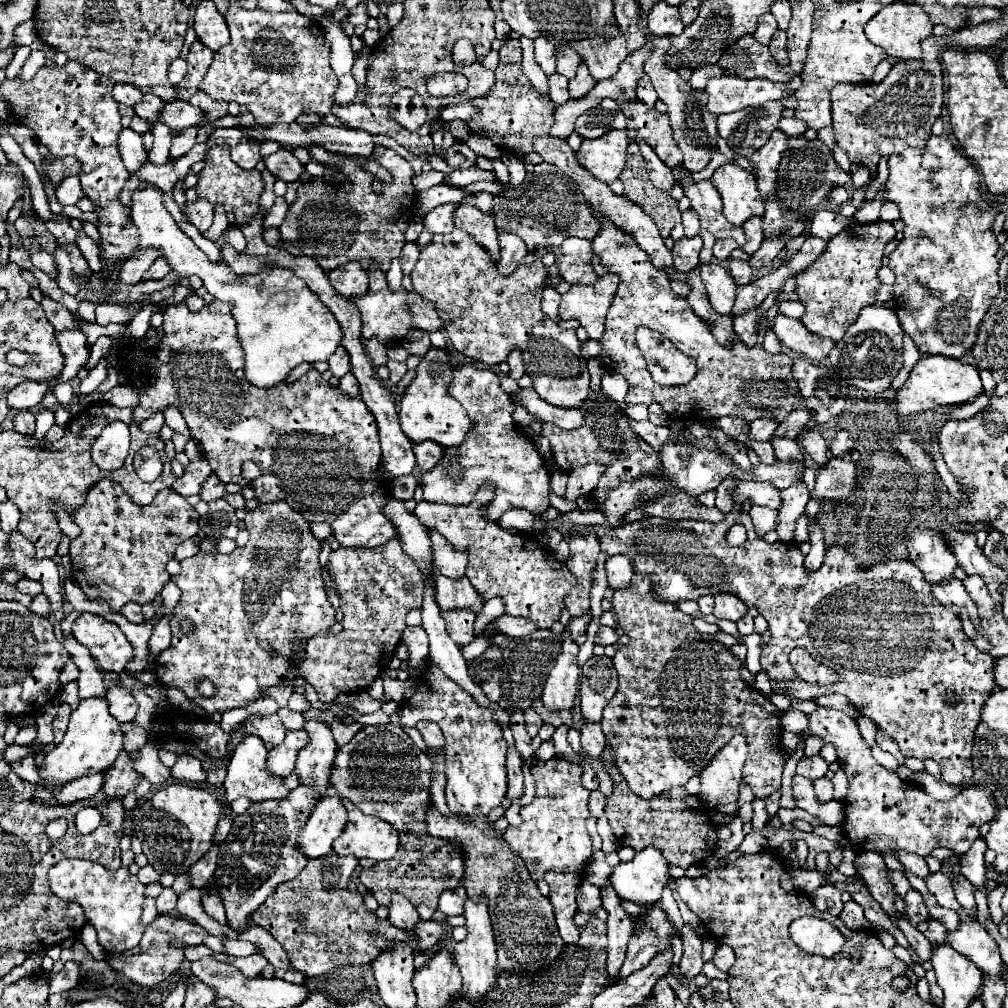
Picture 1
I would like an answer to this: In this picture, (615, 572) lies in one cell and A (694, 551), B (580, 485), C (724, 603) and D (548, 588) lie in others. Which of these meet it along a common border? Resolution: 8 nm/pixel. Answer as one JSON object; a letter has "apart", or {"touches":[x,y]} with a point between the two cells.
{"A":{"touches":[628,558]},"B":"apart","C":"apart","D":"apart"}

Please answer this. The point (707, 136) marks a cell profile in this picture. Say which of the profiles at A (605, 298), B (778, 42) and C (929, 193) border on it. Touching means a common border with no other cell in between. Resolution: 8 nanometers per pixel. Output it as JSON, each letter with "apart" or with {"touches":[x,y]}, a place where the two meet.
{"A":"apart","B":"apart","C":"apart"}

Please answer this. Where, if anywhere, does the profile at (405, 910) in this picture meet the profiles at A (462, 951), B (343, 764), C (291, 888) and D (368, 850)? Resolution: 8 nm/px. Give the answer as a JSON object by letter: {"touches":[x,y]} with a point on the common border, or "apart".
{"A":"apart","B":{"touches":[408,900]},"C":{"touches":[404,929]},"D":"apart"}

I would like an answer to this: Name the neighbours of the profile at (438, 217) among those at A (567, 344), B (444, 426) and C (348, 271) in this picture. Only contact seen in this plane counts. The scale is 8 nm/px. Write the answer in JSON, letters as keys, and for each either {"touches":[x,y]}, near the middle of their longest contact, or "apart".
{"A":{"touches":[444,234]},"B":"apart","C":"apart"}

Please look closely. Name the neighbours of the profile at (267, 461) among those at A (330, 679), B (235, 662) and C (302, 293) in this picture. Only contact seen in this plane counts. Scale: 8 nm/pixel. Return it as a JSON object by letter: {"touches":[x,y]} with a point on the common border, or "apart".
{"A":{"touches":[368,546]},"B":{"touches":[290,506]},"C":{"touches":[242,349]}}

